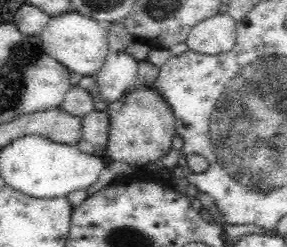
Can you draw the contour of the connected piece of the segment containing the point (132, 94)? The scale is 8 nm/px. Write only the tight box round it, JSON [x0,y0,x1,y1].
[104,83,176,171]

